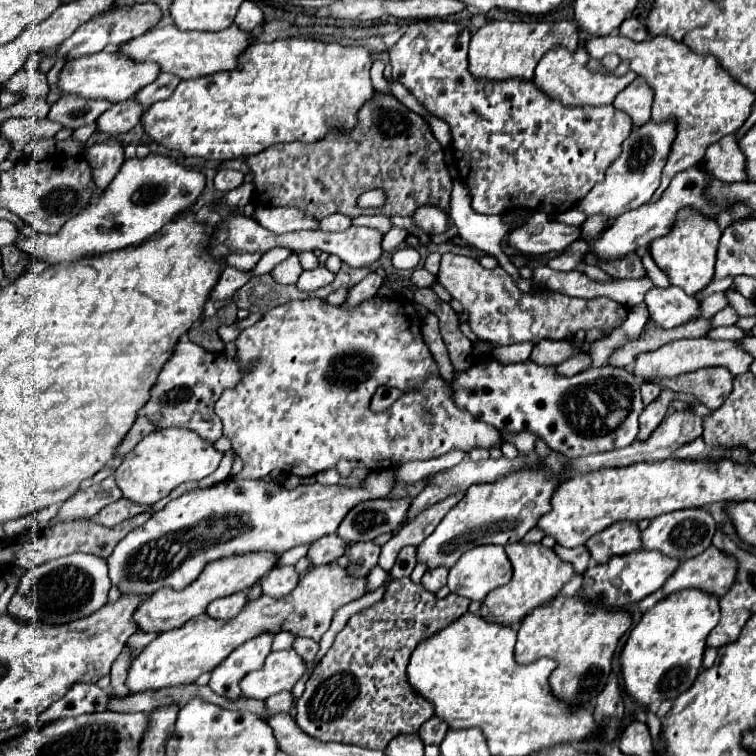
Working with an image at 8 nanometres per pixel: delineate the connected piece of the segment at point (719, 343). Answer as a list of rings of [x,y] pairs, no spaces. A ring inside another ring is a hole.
[[[696,338],[696,340],[674,340],[658,350],[652,352],[642,352],[634,360],[634,374],[638,380],[664,380],[664,378],[676,378],[684,372],[692,372],[696,368],[704,366],[726,366],[734,376],[744,374],[750,370],[752,356],[746,354],[736,346],[732,340],[708,340],[708,338]]]

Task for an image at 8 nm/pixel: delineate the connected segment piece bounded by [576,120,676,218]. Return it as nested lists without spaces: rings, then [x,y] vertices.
[[[646,122],[644,126],[630,132],[630,136],[622,144],[620,158],[608,168],[606,180],[602,184],[596,184],[586,198],[582,198],[576,204],[576,210],[584,212],[586,216],[608,216],[616,218],[628,210],[634,210],[654,196],[656,188],[660,186],[660,174],[664,168],[664,162],[668,158],[668,150],[672,146],[672,138],[676,136],[676,126],[672,122]]]

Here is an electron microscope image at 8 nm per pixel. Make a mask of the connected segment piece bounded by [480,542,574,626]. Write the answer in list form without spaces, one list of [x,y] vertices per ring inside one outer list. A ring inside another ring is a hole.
[[[524,542],[508,544],[506,554],[512,562],[514,578],[506,586],[492,590],[484,598],[480,616],[486,622],[494,622],[500,626],[516,626],[530,610],[552,602],[560,594],[562,586],[574,576],[574,570],[572,570],[572,566],[568,566],[568,562],[562,562],[554,554],[552,548],[544,548],[542,544],[524,544]]]

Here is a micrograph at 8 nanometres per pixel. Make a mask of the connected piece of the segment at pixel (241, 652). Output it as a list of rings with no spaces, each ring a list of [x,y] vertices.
[[[262,632],[238,646],[228,658],[224,658],[224,662],[220,662],[220,666],[216,666],[216,670],[212,670],[208,686],[220,696],[242,698],[242,692],[238,688],[240,678],[244,678],[244,674],[252,670],[258,670],[258,666],[264,664],[264,658],[270,654],[272,642],[274,634]]]

